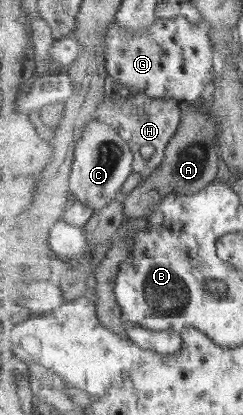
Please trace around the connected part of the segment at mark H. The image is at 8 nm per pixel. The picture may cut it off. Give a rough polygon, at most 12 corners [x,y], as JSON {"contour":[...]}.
{"contour":[[115,93],[96,120],[116,128],[146,181],[166,160],[182,102]]}

